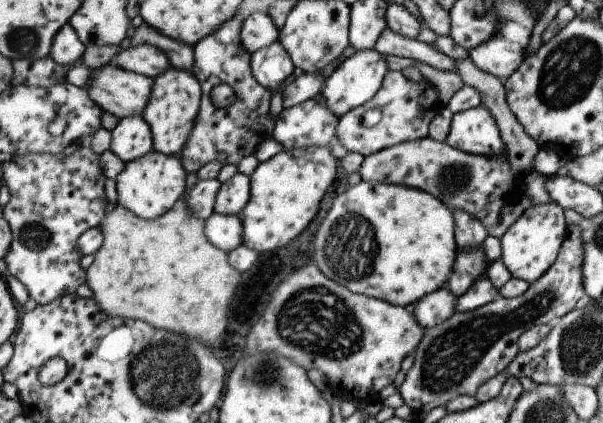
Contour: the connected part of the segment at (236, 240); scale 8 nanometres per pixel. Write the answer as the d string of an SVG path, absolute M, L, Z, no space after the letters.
M215 212L206 222L206 235L215 246L229 253L244 244L242 217Z

